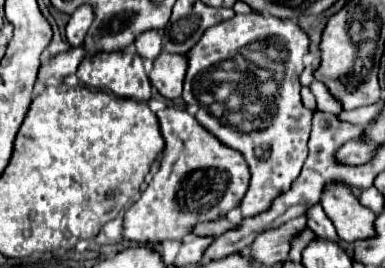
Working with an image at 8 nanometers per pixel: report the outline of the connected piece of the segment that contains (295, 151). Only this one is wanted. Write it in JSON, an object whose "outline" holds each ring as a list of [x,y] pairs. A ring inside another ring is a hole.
{"outline":[[[288,64],[286,76],[284,76],[284,80],[280,84],[280,90],[278,90],[278,96],[272,102],[274,104],[272,118],[266,120],[264,128],[242,132],[240,128],[224,124],[216,116],[212,116],[208,106],[198,104],[196,120],[206,130],[210,130],[222,144],[238,150],[244,156],[246,164],[250,166],[250,174],[252,174],[250,188],[248,188],[248,192],[246,192],[246,196],[244,196],[244,200],[240,204],[242,218],[254,218],[254,216],[266,212],[278,194],[290,190],[292,182],[298,178],[298,174],[300,174],[300,170],[302,170],[302,166],[306,162],[308,138],[310,138],[310,122],[312,122],[314,112],[308,110],[302,104],[300,82],[298,82],[300,70],[302,70],[300,64]]]}

